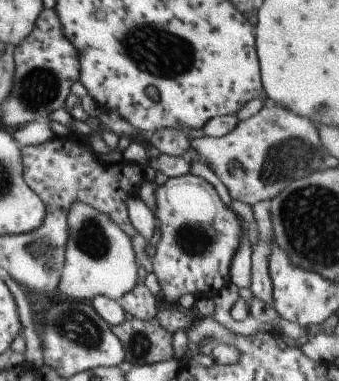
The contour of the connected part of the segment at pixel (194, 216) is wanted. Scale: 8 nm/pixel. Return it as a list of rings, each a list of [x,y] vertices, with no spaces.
[[[190,172],[168,178],[162,186],[155,188],[154,195],[155,216],[160,221],[160,238],[151,262],[164,299],[176,303],[186,293],[198,298],[217,294],[230,283],[230,262],[245,233],[241,219],[221,200],[209,181]]]

